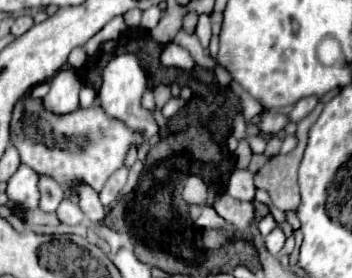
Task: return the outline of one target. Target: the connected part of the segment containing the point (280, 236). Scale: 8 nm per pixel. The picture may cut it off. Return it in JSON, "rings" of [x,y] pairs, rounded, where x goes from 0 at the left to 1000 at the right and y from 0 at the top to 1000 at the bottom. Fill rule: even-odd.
{"rings":[[[784,817],[784,824],[756,853],[756,896],[761,896],[773,917],[790,917],[795,896],[807,888],[807,874],[813,874],[813,845],[807,845],[807,831],[801,831],[795,817]]]}

